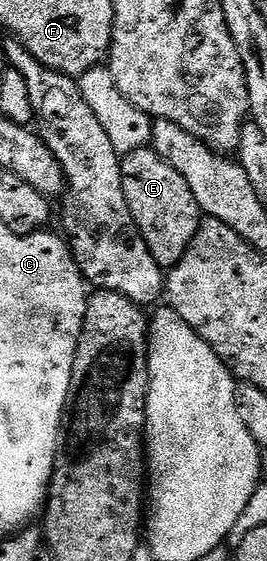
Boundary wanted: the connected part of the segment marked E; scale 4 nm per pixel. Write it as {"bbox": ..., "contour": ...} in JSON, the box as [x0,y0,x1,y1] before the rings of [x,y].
{"bbox":[121,148,204,272],"contour":[[[153,148],[137,150],[131,154],[123,154],[121,155],[121,160],[124,200],[128,200],[128,208],[132,212],[132,220],[136,220],[136,228],[140,228],[140,236],[144,236],[144,244],[148,244],[148,252],[152,252],[152,260],[156,260],[156,264],[162,267],[163,271],[169,272],[174,269],[176,264],[180,264],[180,260],[184,260],[184,252],[188,252],[188,248],[198,231],[198,225],[204,217],[202,209],[196,204],[196,196],[192,196],[192,188],[188,188],[188,180],[184,180],[184,176],[180,176],[180,172],[176,172],[176,168],[172,168],[170,162],[165,162]]]}

